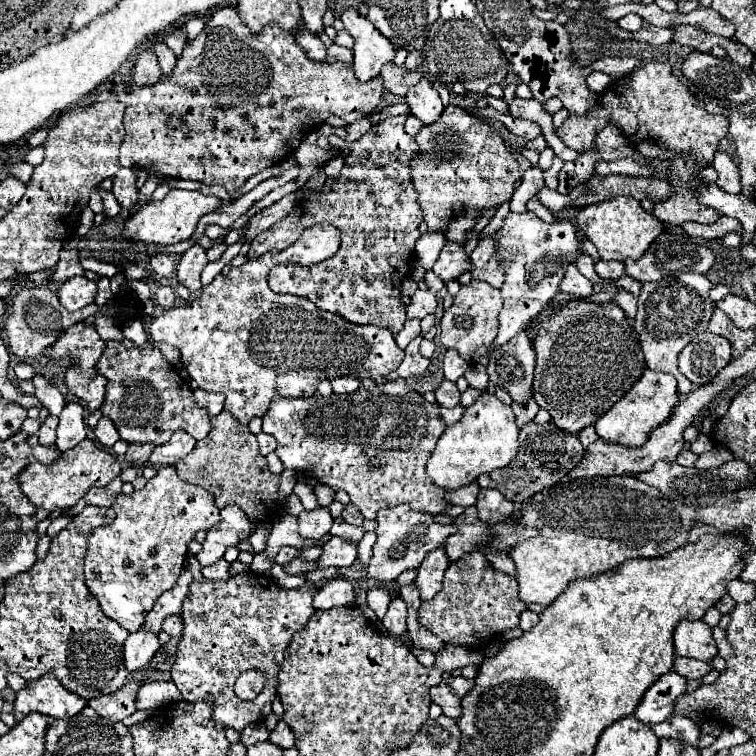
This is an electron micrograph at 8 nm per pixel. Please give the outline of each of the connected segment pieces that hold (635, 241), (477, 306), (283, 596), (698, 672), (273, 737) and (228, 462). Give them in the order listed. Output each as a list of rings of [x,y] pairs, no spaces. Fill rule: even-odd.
[[[626,195],[580,209],[580,213],[576,217],[576,225],[596,245],[596,249],[604,261],[638,259],[644,255],[644,251],[650,247],[650,243],[658,235],[664,233],[664,223],[654,213],[644,211],[638,199],[626,197]]]
[[[472,281],[470,285],[462,287],[458,295],[454,295],[452,307],[440,319],[440,341],[444,347],[456,349],[462,359],[468,363],[476,363],[488,349],[490,341],[498,335],[498,311],[502,307],[502,297],[498,289],[482,283]]]
[[[242,573],[230,577],[228,581],[192,581],[190,593],[182,605],[182,621],[184,633],[176,651],[176,661],[172,665],[172,681],[176,683],[182,699],[186,701],[212,701],[214,703],[214,723],[224,725],[226,729],[242,731],[246,725],[264,723],[264,719],[272,713],[272,701],[278,697],[278,673],[284,661],[284,651],[290,643],[290,637],[306,625],[310,615],[316,611],[312,605],[318,587],[314,583],[306,583],[300,589],[284,589],[274,577],[258,575],[258,573]],[[260,669],[266,673],[266,685],[262,693],[254,701],[242,701],[234,693],[234,683],[242,671]]]
[[[676,657],[674,661],[674,669],[678,669],[678,673],[686,679],[700,679],[706,673],[712,671],[712,665],[706,661],[698,661],[698,659],[688,659],[688,657]]]
[[[280,719],[278,725],[276,725],[276,729],[270,733],[270,741],[276,743],[276,745],[280,745],[282,749],[290,749],[290,747],[294,747],[296,737],[294,737],[294,731],[290,729],[290,725]]]
[[[220,411],[218,415],[214,415],[210,425],[210,433],[196,443],[194,451],[176,463],[178,475],[184,481],[210,489],[210,493],[214,493],[216,497],[218,507],[236,503],[248,513],[254,523],[274,521],[276,517],[280,517],[284,513],[284,507],[282,503],[278,503],[276,495],[280,475],[270,473],[266,459],[258,453],[258,443],[250,429],[238,423],[238,419],[228,411]]]

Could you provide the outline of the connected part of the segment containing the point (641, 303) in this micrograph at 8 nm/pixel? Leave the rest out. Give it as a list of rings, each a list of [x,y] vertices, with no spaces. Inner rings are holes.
[[[682,273],[678,277],[664,277],[662,281],[642,283],[638,295],[638,311],[632,319],[634,331],[640,331],[640,349],[648,369],[672,373],[678,381],[678,393],[686,395],[694,385],[678,369],[678,353],[694,339],[694,333],[708,329],[712,317],[712,299],[708,297],[712,283],[698,273]]]

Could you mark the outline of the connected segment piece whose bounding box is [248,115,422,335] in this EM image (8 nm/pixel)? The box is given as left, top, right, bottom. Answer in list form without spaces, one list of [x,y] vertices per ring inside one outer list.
[[[388,117],[380,121],[374,129],[364,133],[358,141],[352,143],[350,153],[344,157],[344,167],[340,171],[340,177],[334,181],[328,193],[322,193],[314,199],[302,199],[298,201],[298,207],[282,221],[272,225],[270,229],[262,231],[252,243],[248,257],[258,257],[268,251],[282,251],[288,245],[292,245],[294,239],[300,237],[300,233],[312,227],[314,223],[330,223],[340,229],[340,249],[334,257],[310,265],[276,265],[270,271],[268,285],[274,293],[290,293],[310,299],[318,309],[334,311],[346,317],[354,323],[372,323],[388,327],[394,335],[402,329],[406,315],[404,315],[404,303],[400,301],[400,285],[402,279],[410,273],[410,261],[414,259],[414,243],[420,237],[418,225],[422,223],[422,211],[416,203],[416,191],[410,187],[410,169],[408,159],[418,151],[416,141],[404,131],[406,117]]]

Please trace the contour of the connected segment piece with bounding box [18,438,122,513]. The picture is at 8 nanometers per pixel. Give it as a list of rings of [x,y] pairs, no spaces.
[[[85,438],[76,447],[62,451],[58,459],[54,459],[54,463],[50,465],[30,463],[26,469],[20,471],[18,485],[36,509],[46,509],[52,513],[56,509],[76,505],[90,487],[106,487],[112,479],[120,475],[120,469],[122,465],[112,453],[100,449],[92,439]]]

